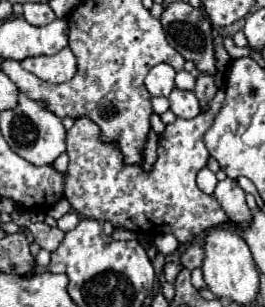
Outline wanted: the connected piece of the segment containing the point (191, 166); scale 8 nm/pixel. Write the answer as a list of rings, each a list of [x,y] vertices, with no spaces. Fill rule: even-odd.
[[[218,89],[206,111],[200,111],[194,119],[176,119],[166,125],[158,137],[158,159],[148,173],[142,165],[126,165],[116,141],[102,141],[98,125],[90,117],[78,117],[66,135],[66,151],[70,155],[68,177],[64,197],[72,209],[82,217],[110,221],[114,229],[128,229],[144,235],[172,233],[178,243],[188,243],[200,233],[226,225],[230,219],[214,199],[214,223],[202,223],[212,211],[212,197],[202,193],[196,185],[196,173],[208,163],[208,149],[204,145],[204,133],[214,123],[214,117],[224,105],[224,89]]]

